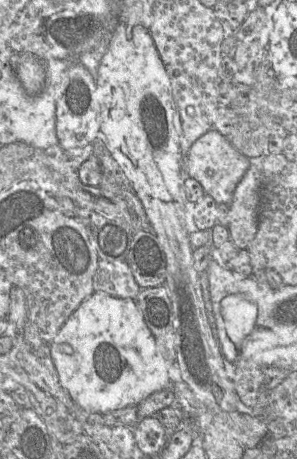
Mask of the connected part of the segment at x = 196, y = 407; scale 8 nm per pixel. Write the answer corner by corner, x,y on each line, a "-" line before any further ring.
94,292
88,298
86,298
65,321
65,323
63,324
63,326
61,327
61,329
59,330
53,341
50,343
50,354
62,387
67,391
70,398
77,405
79,405
80,407
89,412
105,414
117,409
139,405
142,401
144,401
153,393
168,387
172,387
176,396
177,406
171,406
171,407
180,407
182,410
184,410
186,415
190,416
191,422
195,422
197,416
201,412
209,411
207,410
205,405
196,398
196,396
193,394
193,392
190,390
190,388
186,383
184,383
183,381
176,381
172,383
168,371
169,365
168,363
166,363
166,360
159,353
155,338
152,335
147,324
145,323
141,311
137,307
135,301
132,299
116,298
104,292

